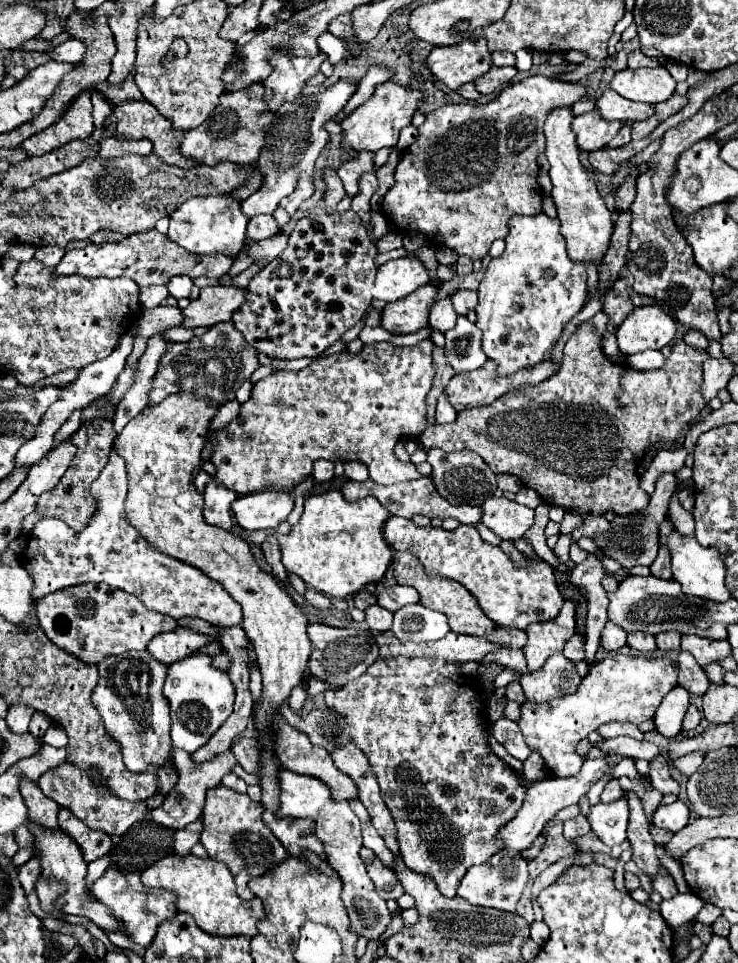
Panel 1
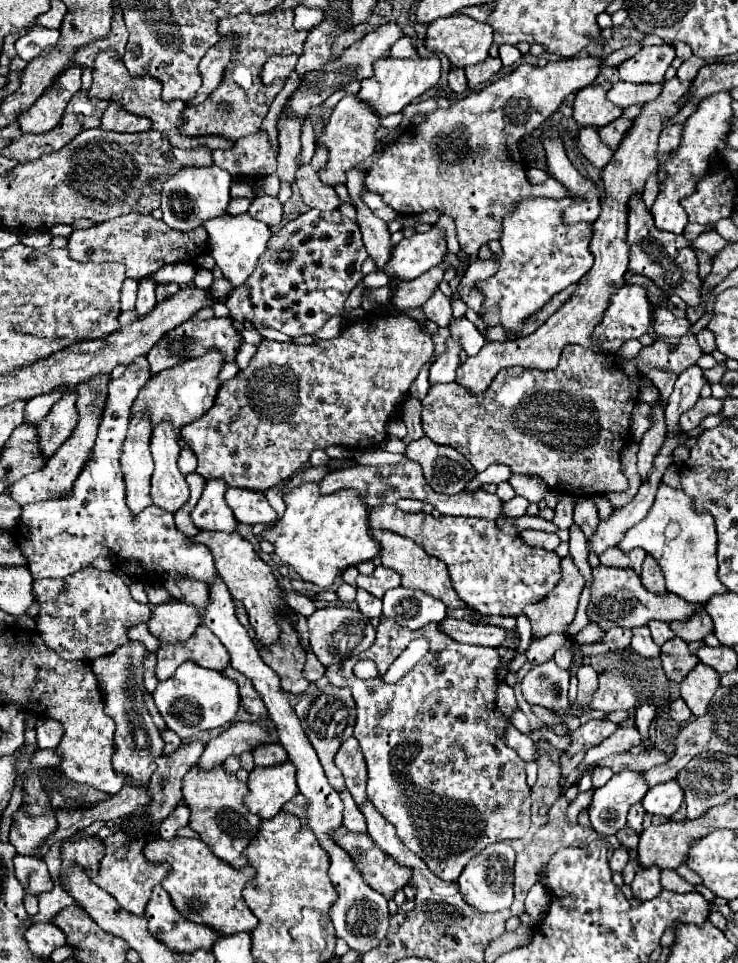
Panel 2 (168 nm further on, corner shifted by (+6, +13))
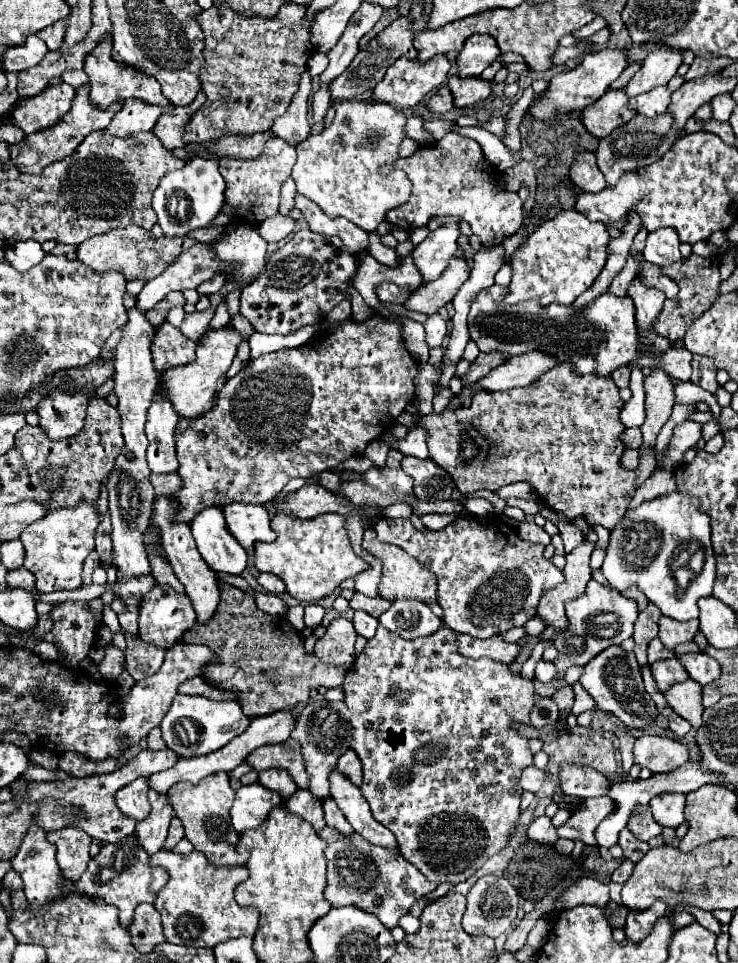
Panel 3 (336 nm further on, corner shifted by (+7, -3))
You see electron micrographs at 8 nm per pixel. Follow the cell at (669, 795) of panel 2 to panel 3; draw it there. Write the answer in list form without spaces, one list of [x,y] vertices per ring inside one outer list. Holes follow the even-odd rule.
[[[663,792],[661,796],[655,796],[651,800],[653,818],[665,828],[677,828],[685,820],[683,808],[685,808],[685,794]]]

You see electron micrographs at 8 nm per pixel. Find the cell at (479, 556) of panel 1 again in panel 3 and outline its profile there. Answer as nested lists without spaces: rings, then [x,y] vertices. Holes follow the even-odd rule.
[[[467,514],[437,532],[433,530],[421,532],[405,518],[397,518],[397,520],[379,518],[373,528],[381,542],[393,542],[401,546],[407,554],[417,558],[419,564],[423,564],[437,576],[437,604],[443,608],[443,616],[441,616],[443,626],[459,634],[469,634],[475,638],[491,638],[495,634],[507,632],[513,626],[523,626],[527,620],[531,620],[537,614],[537,604],[541,594],[561,584],[563,580],[563,572],[543,556],[545,546],[519,538],[515,528],[509,526],[497,514],[485,514],[485,516]]]

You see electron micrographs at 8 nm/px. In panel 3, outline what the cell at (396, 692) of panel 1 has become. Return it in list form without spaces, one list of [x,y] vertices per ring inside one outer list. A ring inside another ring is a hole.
[[[379,624],[377,634],[367,642],[365,650],[357,656],[357,660],[347,670],[347,676],[343,680],[343,692],[345,692],[345,704],[351,710],[351,748],[357,752],[357,756],[363,762],[363,784],[361,792],[365,800],[371,806],[373,818],[389,828],[399,844],[399,852],[421,872],[427,876],[427,880],[435,884],[459,884],[465,882],[469,876],[473,876],[483,862],[497,854],[501,848],[509,844],[509,830],[513,828],[515,820],[519,820],[519,798],[521,798],[521,786],[519,778],[521,772],[533,764],[533,754],[529,750],[529,738],[519,734],[513,724],[531,724],[529,712],[535,704],[535,688],[531,678],[523,678],[521,674],[513,674],[507,664],[491,660],[491,658],[465,658],[457,650],[457,634],[449,628],[439,628],[433,636],[417,638],[417,640],[405,640],[387,628]]]

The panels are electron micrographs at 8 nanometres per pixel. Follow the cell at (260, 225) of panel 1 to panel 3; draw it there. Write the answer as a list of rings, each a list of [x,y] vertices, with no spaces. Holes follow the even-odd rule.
[[[273,216],[271,220],[265,220],[259,226],[259,234],[265,238],[265,242],[283,242],[291,232],[295,230],[295,220],[291,216]]]

